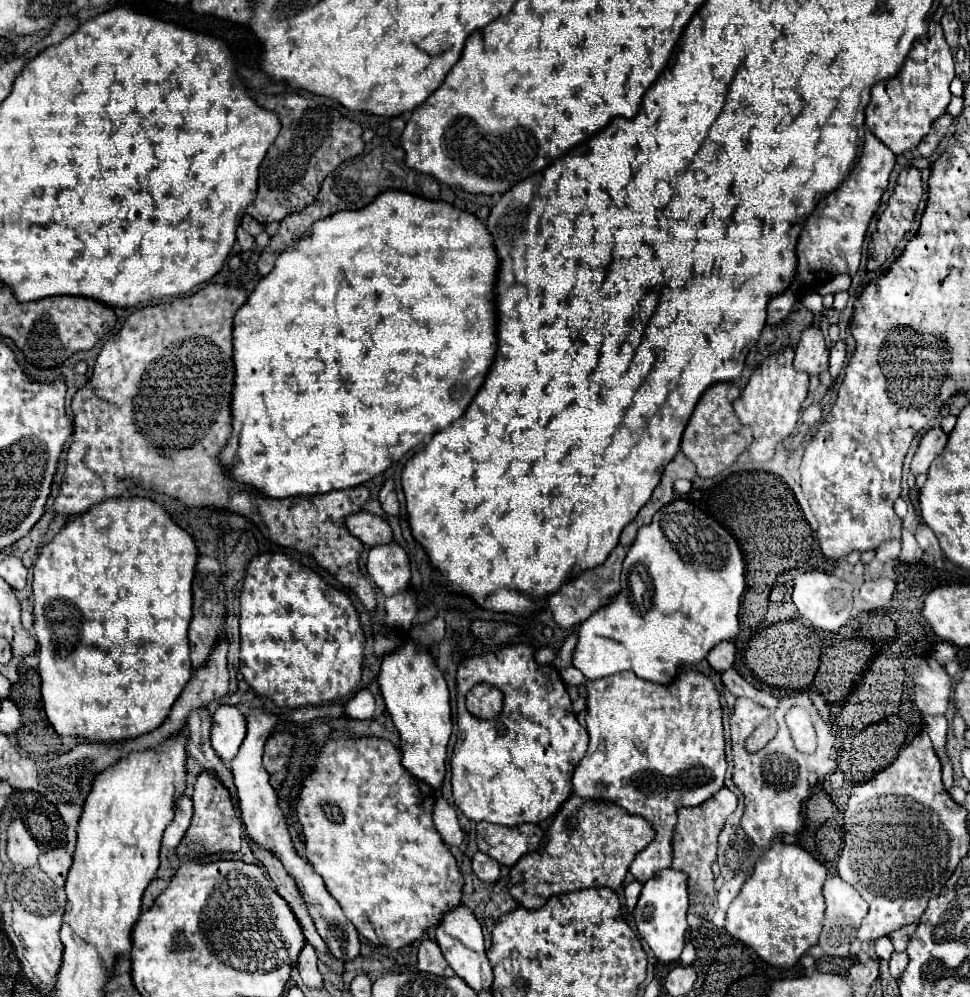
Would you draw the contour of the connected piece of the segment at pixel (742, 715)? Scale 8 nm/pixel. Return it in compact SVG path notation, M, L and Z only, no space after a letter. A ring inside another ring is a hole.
M806 693L784 697L780 707L772 713L772 717L778 723L776 737L756 753L746 751L746 739L752 735L752 731L766 719L766 709L756 705L750 699L736 699L734 711L730 715L730 731L732 731L732 755L734 755L734 773L732 779L736 787L744 793L744 815L742 815L742 827L746 835L758 845L766 847L776 835L800 833L804 828L802 818L802 803L808 799L810 787L808 787L808 755L800 753L792 737L788 733L788 727L784 723L784 715L790 707L804 707L812 715L812 723L818 729L818 733L826 733L826 723L820 719L818 711L814 709L814 703Z

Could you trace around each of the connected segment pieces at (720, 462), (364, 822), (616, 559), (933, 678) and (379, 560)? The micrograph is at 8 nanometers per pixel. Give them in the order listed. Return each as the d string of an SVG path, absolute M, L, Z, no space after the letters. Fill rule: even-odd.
M734 383L712 385L700 397L700 403L696 405L696 409L688 421L688 427L682 435L680 451L696 465L696 471L702 479L716 477L718 473L728 469L738 459L738 455L752 443L752 431L738 421L734 409L732 409L732 403L738 397L740 397L740 389Z
M382 737L330 739L320 753L312 757L316 765L310 769L308 777L302 779L300 795L294 801L308 861L360 935L370 943L390 949L410 945L420 939L426 929L436 927L448 907L460 903L464 885L458 863L432 821L436 803L434 789L416 779L402 765L402 751Z
M618 545L602 565L598 565L598 567L594 567L594 569L582 571L582 573L576 575L574 579L566 581L558 591L554 591L552 595L548 595L548 597L546 597L546 605L552 609L554 621L556 621L558 625L570 629L570 627L578 625L584 617L592 615L608 597L616 595L616 591L620 589L620 583L618 583L618 581L620 581L620 569L622 569L624 557L626 557L626 549L624 549L622 545Z
M932 657L924 659L918 667L914 683L916 683L914 701L922 715L945 714L950 706L952 680L944 671L944 667L938 665Z
M396 543L372 547L366 569L386 597L406 591L410 585L410 563L404 549Z

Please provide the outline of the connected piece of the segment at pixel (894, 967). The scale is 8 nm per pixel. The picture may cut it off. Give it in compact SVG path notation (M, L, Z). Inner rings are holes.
M892 953L892 959L890 959L890 975L894 979L898 979L904 973L906 965L908 965L908 955L906 953Z

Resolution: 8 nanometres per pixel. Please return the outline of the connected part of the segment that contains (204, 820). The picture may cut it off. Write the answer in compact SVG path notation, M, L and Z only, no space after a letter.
M204 771L198 775L198 779L194 783L192 799L194 799L194 817L192 817L192 823L190 823L184 839L176 847L178 857L192 861L202 855L212 855L218 851L240 851L244 831L242 831L240 817L232 805L228 789L214 775Z

